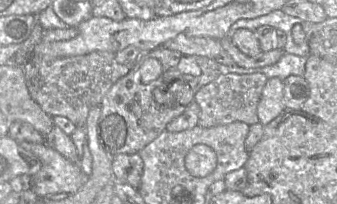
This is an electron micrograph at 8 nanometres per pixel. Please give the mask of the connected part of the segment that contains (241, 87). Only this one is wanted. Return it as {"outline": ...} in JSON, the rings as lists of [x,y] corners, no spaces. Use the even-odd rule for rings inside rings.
{"outline":[[[220,73],[214,81],[202,86],[194,96],[194,102],[200,107],[197,125],[210,128],[235,121],[244,122],[249,126],[258,123],[257,106],[267,80],[262,73]]]}

